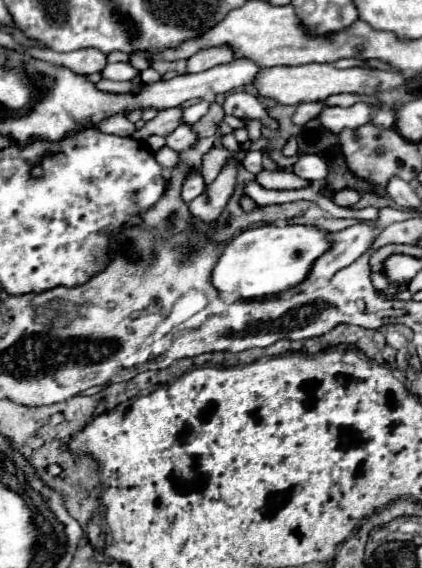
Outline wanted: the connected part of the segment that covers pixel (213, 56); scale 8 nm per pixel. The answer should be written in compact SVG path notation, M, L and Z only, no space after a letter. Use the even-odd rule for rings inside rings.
M228 47L202 49L202 51L198 51L196 55L192 55L192 57L188 59L186 71L188 71L188 73L200 73L200 71L212 69L212 67L216 67L216 65L230 63L232 59L234 59L234 53L232 53L232 49L228 49Z

